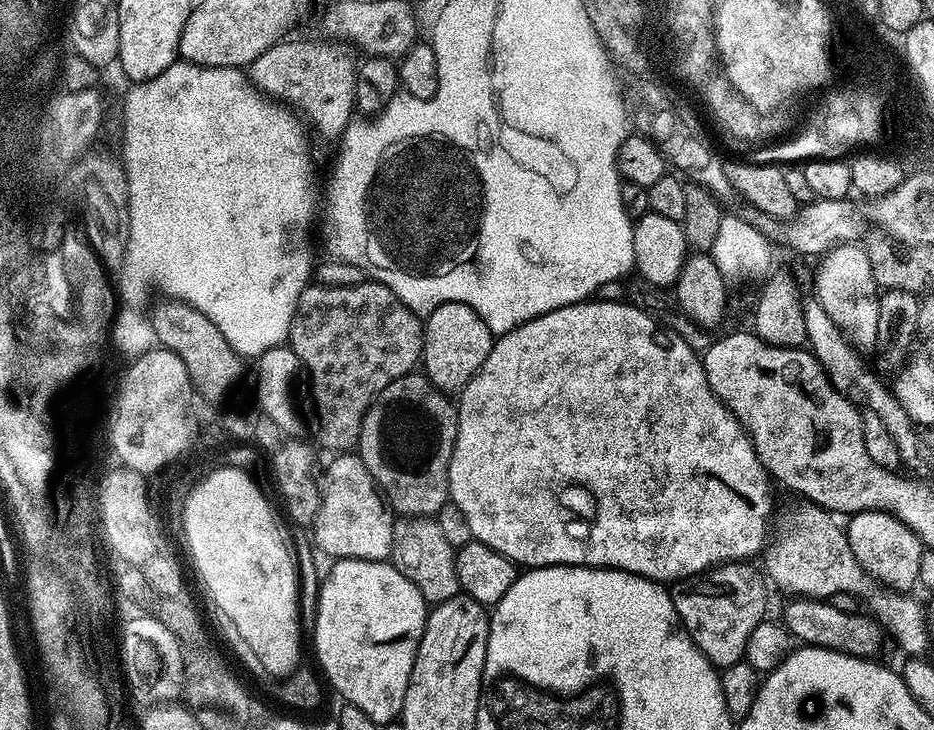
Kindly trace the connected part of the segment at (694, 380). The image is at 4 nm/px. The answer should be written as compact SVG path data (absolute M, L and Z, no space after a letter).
M592 298L583 304L571 304L570 306L562 306L558 310L550 310L550 314L542 314L538 318L510 330L505 336L498 336L493 339L490 354L486 354L486 362L482 362L478 374L474 374L474 378L470 378L467 386L458 393L460 425L454 442L454 450L452 456L448 459L446 469L448 492L452 495L449 496L451 503L456 504L458 510L462 510L462 514L466 514L466 522L470 522L473 540L490 546L490 550L498 550L498 554L510 558L513 564L523 566L525 569L549 568L555 564L575 564L585 568L621 568L624 572L633 572L636 576L644 576L647 580L657 582L683 582L722 564L751 561L753 559L751 556L758 555L757 557L759 557L765 551L766 545L769 543L768 519L772 516L772 486L774 486L774 480L757 455L756 447L752 444L752 438L748 435L748 431L741 426L740 420L730 411L728 405L718 399L710 386L710 382L704 373L703 359L690 346L686 346L686 342L682 342L680 335L672 331L671 328L663 323L660 323L661 325L656 323L660 322L655 315L649 314L643 307L637 306L635 308L632 302Z

